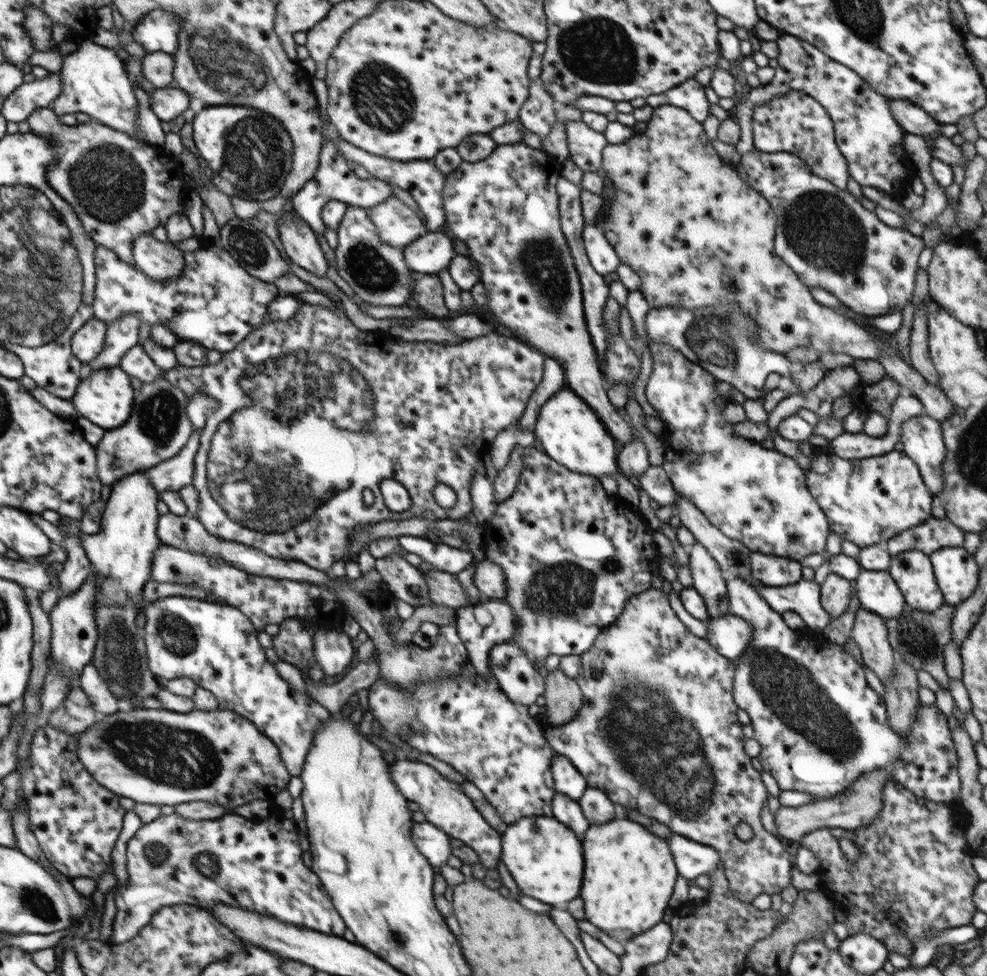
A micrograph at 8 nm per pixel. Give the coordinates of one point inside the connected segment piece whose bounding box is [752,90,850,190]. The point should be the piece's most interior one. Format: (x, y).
(796, 123)

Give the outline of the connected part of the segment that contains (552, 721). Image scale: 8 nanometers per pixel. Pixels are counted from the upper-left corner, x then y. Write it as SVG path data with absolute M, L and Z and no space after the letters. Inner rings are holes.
M559 668L545 677L548 724L552 727L568 724L584 704L583 694L576 679L568 677Z

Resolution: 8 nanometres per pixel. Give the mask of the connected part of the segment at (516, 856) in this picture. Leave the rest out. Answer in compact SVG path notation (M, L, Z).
M530 816L507 826L500 836L502 862L522 894L546 904L564 904L580 896L584 854L574 832L553 817Z

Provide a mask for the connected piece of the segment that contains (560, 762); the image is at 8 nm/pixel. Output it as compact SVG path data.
M560 754L551 758L550 770L554 781L554 790L566 794L570 799L578 802L584 791L589 787L586 778L570 762L569 758Z

